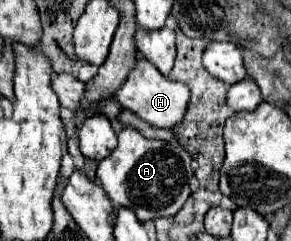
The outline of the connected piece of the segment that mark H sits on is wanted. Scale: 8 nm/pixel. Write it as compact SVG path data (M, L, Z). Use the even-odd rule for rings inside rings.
M137 57L135 67L127 75L127 81L123 83L123 87L119 87L115 91L115 97L123 109L137 113L141 119L153 123L155 127L173 129L183 119L183 113L185 113L185 107L189 101L189 89L183 83L169 81L143 57Z

